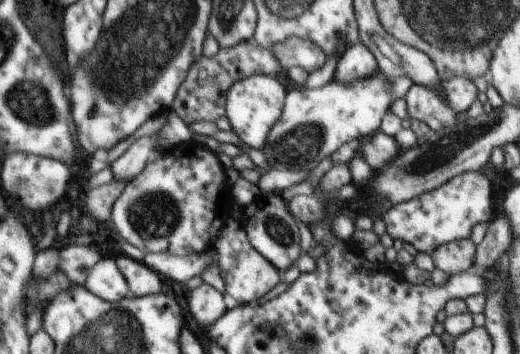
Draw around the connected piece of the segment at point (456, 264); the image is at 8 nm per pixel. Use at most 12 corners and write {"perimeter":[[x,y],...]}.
{"perimeter":[[472,239],[440,245],[431,257],[449,275],[472,268]]}

